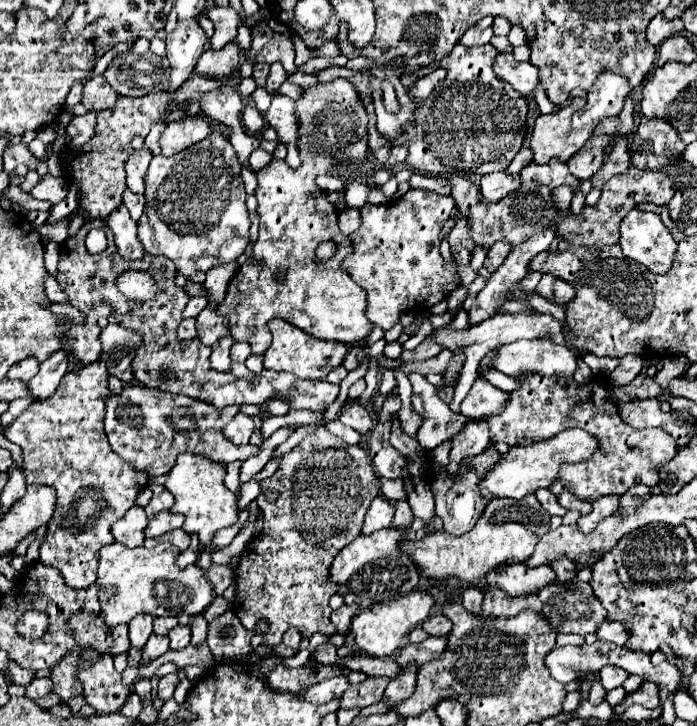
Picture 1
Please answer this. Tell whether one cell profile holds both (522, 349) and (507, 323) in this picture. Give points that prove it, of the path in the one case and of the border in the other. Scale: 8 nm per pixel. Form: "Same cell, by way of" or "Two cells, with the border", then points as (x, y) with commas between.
Two cells, with the border (490, 354), (490, 351), (498, 345), (510, 344), (522, 339), (540, 340), (550, 338), (561, 346), (569, 346)

